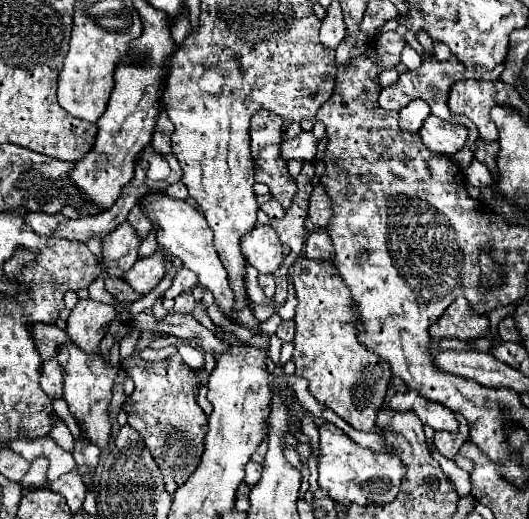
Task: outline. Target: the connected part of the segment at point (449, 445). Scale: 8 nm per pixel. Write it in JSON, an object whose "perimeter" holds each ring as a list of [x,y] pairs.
{"perimeter":[[[456,413],[455,417],[460,422],[456,433],[436,431],[436,435],[434,435],[434,449],[440,455],[448,457],[448,459],[454,459],[456,457],[456,453],[460,451],[460,445],[469,437],[469,429],[466,427],[466,423],[464,423],[467,422],[466,419],[463,416],[456,416]]]}

